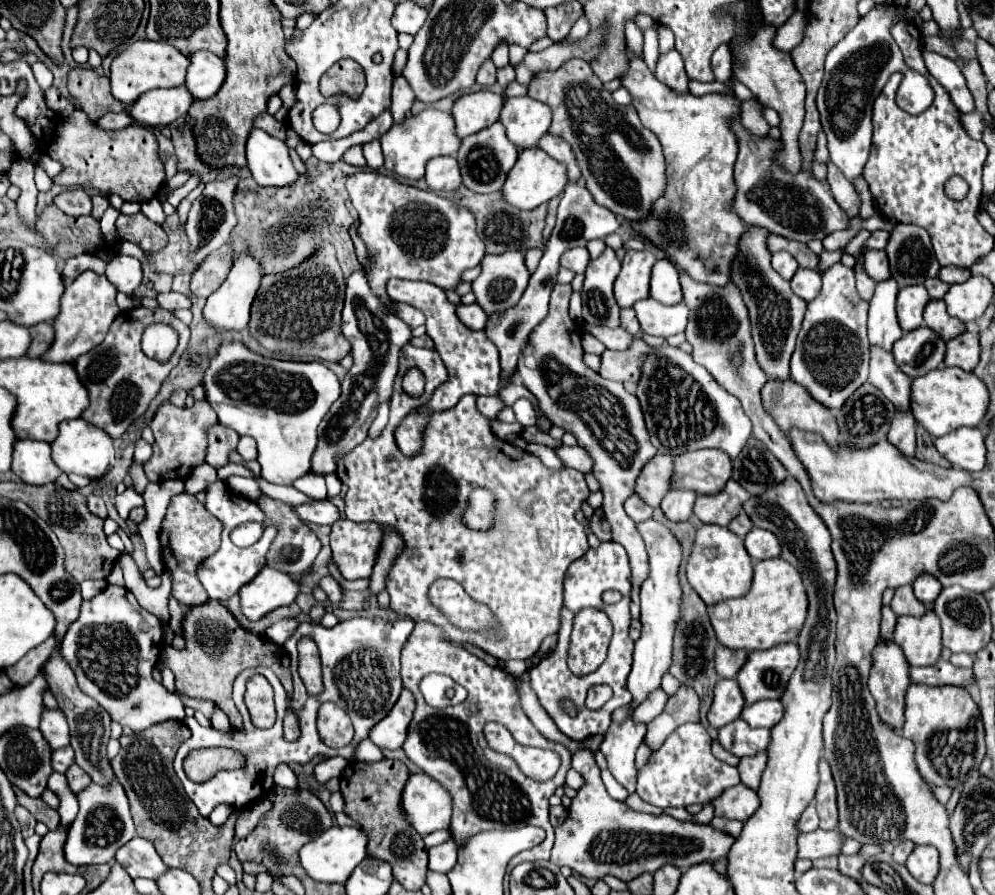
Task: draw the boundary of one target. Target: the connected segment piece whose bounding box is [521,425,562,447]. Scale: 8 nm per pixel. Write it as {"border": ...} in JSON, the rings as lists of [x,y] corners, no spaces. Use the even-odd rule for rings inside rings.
{"border":[[[535,425],[526,427],[521,433],[521,437],[528,443],[539,443],[549,447],[558,447],[562,444],[561,441],[553,439],[549,433],[541,432]]]}

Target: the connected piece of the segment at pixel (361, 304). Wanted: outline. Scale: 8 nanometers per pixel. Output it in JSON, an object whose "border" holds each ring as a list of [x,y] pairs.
{"border":[[[363,271],[353,273],[347,279],[341,329],[345,339],[351,343],[353,367],[341,381],[341,397],[333,403],[333,407],[319,425],[319,445],[311,459],[311,471],[321,475],[335,473],[337,461],[367,439],[367,429],[377,417],[379,405],[389,401],[393,395],[393,381],[399,371],[399,353],[403,345],[407,345],[413,337],[409,325],[405,325],[399,317],[391,315],[371,293]]]}

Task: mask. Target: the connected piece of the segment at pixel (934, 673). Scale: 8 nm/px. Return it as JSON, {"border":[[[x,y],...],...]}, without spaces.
{"border":[[[939,659],[935,665],[929,667],[911,667],[911,681],[925,683],[925,685],[957,685],[969,687],[977,685],[977,677],[971,669],[959,669],[949,661]]]}

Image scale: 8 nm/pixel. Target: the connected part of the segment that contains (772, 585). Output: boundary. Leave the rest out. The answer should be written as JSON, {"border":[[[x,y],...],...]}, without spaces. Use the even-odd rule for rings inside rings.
{"border":[[[781,557],[757,561],[753,565],[751,591],[739,599],[719,601],[707,607],[711,625],[721,645],[729,649],[769,649],[779,643],[797,641],[807,615],[807,595],[799,573]]]}

